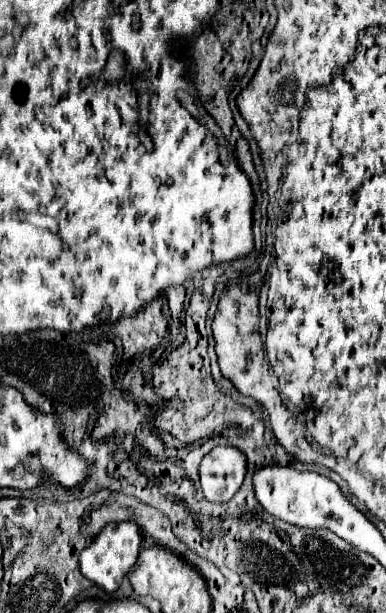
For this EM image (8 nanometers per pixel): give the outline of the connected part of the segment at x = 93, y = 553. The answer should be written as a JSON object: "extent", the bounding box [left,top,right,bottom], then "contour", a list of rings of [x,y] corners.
{"extent":[79,522,143,592],"contour":[[[111,522],[111,524],[107,524],[95,536],[95,540],[83,550],[83,554],[79,558],[81,560],[79,566],[81,566],[83,576],[87,576],[89,580],[99,584],[103,590],[115,592],[119,588],[123,576],[135,566],[137,554],[141,550],[141,540],[143,540],[143,534],[135,522]]]}

